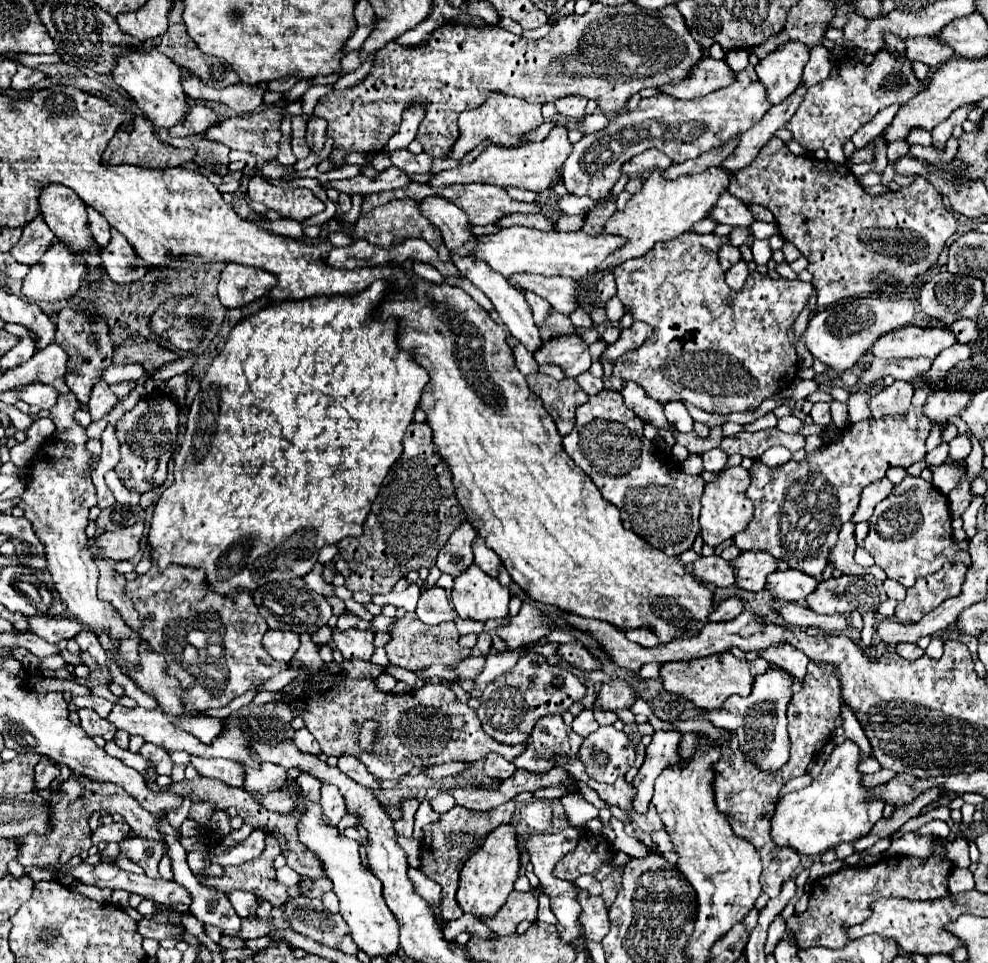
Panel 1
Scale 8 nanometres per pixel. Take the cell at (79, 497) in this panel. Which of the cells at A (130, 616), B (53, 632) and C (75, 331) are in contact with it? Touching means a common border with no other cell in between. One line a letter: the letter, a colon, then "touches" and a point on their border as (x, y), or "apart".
A: touches (107, 600)
B: touches (77, 619)
C: touches (75, 396)

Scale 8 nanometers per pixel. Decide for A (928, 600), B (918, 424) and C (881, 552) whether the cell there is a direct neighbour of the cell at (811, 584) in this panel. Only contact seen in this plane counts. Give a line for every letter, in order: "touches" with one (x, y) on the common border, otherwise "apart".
A: apart
B: touches (805, 573)
C: apart

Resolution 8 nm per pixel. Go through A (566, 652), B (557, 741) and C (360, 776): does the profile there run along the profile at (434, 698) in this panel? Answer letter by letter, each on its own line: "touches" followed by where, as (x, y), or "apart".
A: apart
B: touches (521, 752)
C: touches (363, 763)

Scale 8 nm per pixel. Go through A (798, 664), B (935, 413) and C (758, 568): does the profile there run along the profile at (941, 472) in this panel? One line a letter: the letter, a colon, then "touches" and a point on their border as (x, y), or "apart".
A: apart
B: apart
C: apart

